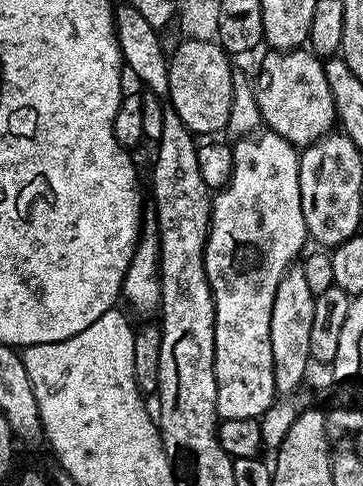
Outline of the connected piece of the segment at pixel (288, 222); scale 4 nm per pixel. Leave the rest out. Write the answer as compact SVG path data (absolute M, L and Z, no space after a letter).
M258 130L241 137L233 150L232 178L213 197L203 260L214 299L218 415L222 420L252 420L256 416L254 396L270 394L272 390L270 331L276 286L280 286L280 278L303 255L308 237L300 202L299 149L280 138L280 134Z

